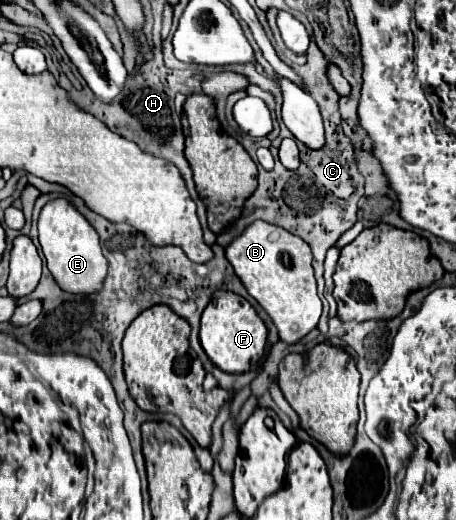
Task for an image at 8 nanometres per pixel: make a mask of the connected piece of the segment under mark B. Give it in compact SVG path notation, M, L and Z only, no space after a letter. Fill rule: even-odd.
M254 221L226 247L226 259L232 263L234 273L244 283L246 291L274 321L282 341L296 343L318 325L322 301L316 293L312 251L306 241L282 227L274 227L266 221Z

